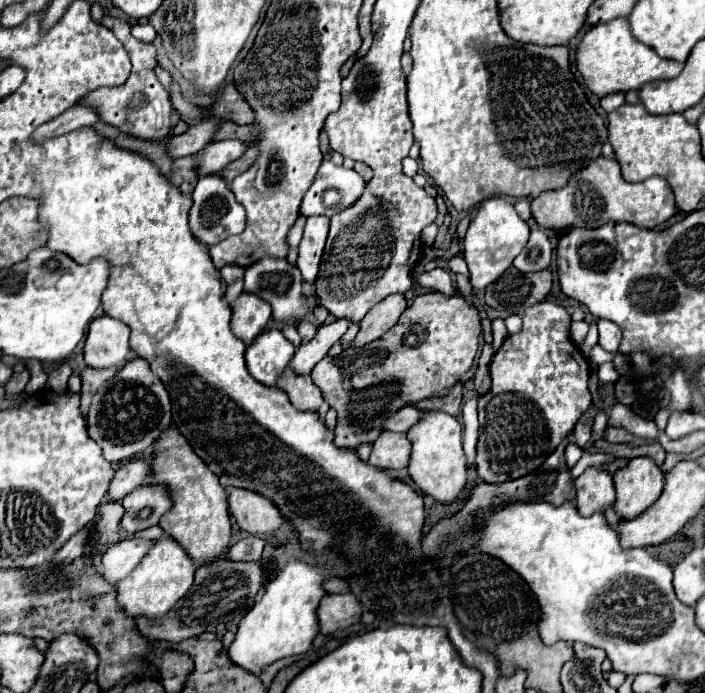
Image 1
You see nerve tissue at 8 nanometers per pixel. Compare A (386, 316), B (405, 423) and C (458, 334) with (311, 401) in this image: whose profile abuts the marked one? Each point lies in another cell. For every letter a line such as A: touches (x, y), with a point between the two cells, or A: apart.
A: apart
B: apart
C: touches (317, 386)

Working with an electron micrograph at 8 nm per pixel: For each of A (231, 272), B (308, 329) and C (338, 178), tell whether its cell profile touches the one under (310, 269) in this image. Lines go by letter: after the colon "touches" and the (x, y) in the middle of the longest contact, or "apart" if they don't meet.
A: apart
B: apart
C: touches (318, 214)

